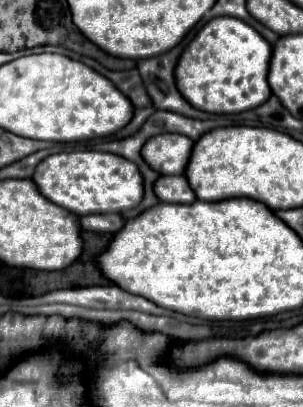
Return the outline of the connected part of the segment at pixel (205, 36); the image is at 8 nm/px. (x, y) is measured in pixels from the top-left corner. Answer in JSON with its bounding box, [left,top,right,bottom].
[176,17,272,113]

